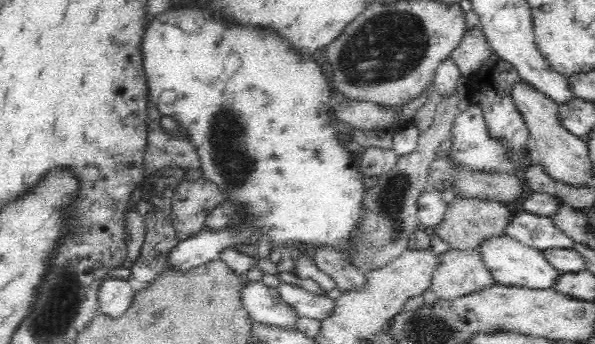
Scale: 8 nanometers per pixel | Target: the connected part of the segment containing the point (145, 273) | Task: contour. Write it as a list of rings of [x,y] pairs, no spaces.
[[[164,167],[145,176],[140,183],[142,194],[140,195],[141,198],[136,202],[136,212],[144,220],[146,231],[145,237],[142,240],[142,247],[140,247],[140,255],[138,255],[132,267],[130,267],[130,279],[148,283],[156,279],[160,272],[167,267],[169,253],[176,247],[179,241],[176,238],[176,233],[173,231],[172,223],[166,218],[170,214],[171,201],[175,196],[175,191],[182,182],[186,181],[184,180],[186,170],[186,168],[180,167]]]

